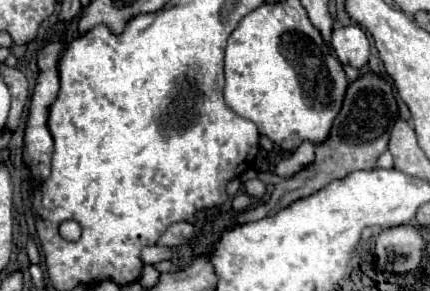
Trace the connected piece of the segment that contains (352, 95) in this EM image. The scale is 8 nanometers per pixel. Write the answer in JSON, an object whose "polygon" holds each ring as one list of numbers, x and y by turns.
{"polygon":[[371,70,363,72,357,80,349,82,345,98,343,98,343,106,329,130,327,140,323,140,315,146,315,160,311,164,307,164,307,168,301,168,301,172,295,172,295,176,279,178,275,184,275,190,271,192,271,200,257,208,245,210,235,220,235,224,253,222,253,220,271,216,271,214,279,212,281,208,289,206,291,202,315,194,317,190,325,188,331,180,343,178,353,170,373,170,377,164,377,158,387,150,389,132,391,132,397,116,399,116,399,108,397,108,393,88,387,82,387,78,383,78,381,74,375,74]]}

